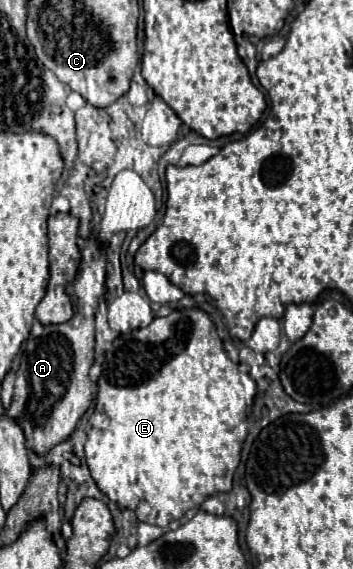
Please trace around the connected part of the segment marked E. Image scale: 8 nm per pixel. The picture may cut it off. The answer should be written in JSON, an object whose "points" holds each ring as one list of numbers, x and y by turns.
{"points":[[191,309,191,311,171,311,167,317,155,317,151,325,145,329,135,329,127,335,119,335,109,349,105,351,105,369,99,377,99,389,97,389,97,399,95,399,95,413,91,415,87,423,87,443,85,443,85,459,91,471,93,481,97,487,119,507,133,509,137,513,139,521,145,521,149,525,157,527,169,527,171,521,179,521,185,517,189,509,199,509,205,497,221,493,221,491,231,491,231,479,233,473,239,465,239,455,243,441,247,437,247,407,251,407,257,386,255,381,239,369,235,361,229,359,227,351,223,349,223,343,215,331,215,325,211,317,201,311,201,309]]}

